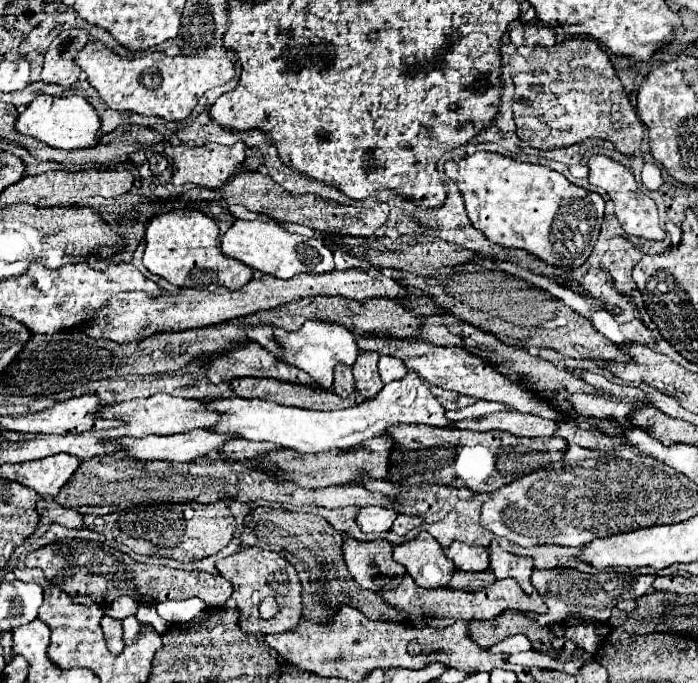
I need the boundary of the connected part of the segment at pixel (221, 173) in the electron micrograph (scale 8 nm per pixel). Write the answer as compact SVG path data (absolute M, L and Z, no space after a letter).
M238 142L234 146L222 146L222 144L206 144L200 148L194 148L190 144L168 144L166 146L166 158L176 162L176 174L172 174L172 184L174 186L182 186L186 182L198 184L202 188L208 190L218 190L222 188L234 174L236 170L242 166L246 154L244 154L246 146L244 142Z

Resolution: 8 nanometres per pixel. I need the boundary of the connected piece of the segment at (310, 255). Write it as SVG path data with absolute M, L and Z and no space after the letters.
M236 220L228 232L222 236L220 242L222 254L228 258L236 258L244 264L248 264L252 270L260 270L264 274L272 274L276 278L292 278L296 274L322 274L332 272L334 260L332 250L326 248L316 238L306 238L298 234L290 234L282 228L278 228L276 222L262 222L262 220Z

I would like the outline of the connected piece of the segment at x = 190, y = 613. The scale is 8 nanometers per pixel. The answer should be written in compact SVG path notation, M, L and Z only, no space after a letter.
M188 598L188 600L178 600L178 602L160 602L156 604L156 610L170 624L188 622L204 610L204 602L198 598Z

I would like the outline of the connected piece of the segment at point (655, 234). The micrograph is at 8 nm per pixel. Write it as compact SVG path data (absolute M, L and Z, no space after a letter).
M592 156L590 162L588 162L588 168L590 168L590 176L588 176L590 184L606 190L606 194L614 202L614 214L616 214L620 226L624 228L624 232L628 236L654 240L654 242L664 240L666 232L660 226L660 216L658 216L656 204L642 190L638 190L638 184L636 184L636 180L634 180L628 166L620 166L618 162L614 162L614 160L606 158L606 156Z

